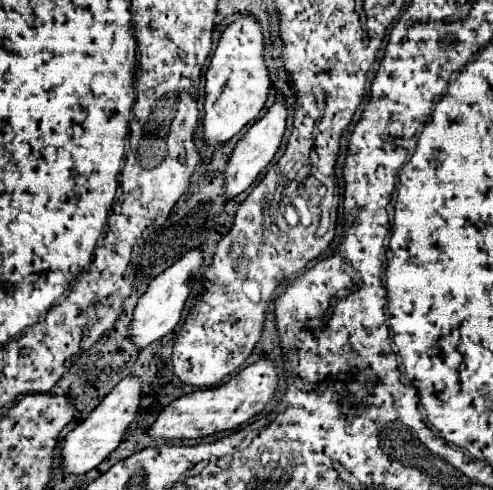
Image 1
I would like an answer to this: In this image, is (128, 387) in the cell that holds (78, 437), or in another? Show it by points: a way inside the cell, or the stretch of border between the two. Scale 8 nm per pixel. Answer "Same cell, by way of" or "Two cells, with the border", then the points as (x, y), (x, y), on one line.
Same cell, by way of (104, 412)

